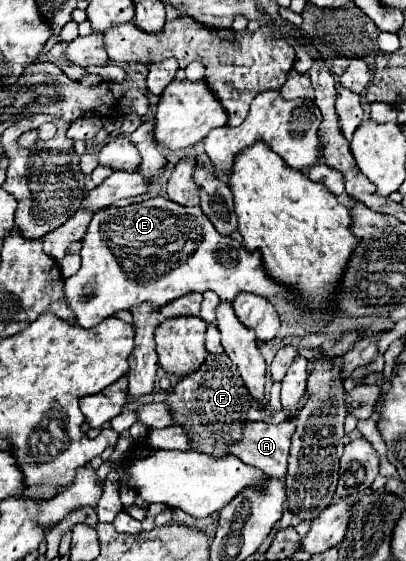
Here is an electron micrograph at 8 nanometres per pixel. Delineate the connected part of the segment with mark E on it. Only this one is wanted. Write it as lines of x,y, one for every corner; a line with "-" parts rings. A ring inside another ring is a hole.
154,197
144,203
134,203
122,209
106,207
98,211
88,227
86,239
82,241
80,257
82,267
76,275
64,281
64,291
70,309
76,313
78,325
84,329
92,329
104,319
114,317
116,311
130,311
134,305
150,303
152,309
160,309
178,297
204,291
214,291
222,303
232,303
234,297
242,291
256,293
262,297
280,297
290,303
298,303
288,289
274,283
266,275
258,251
248,253
238,239
218,235
218,231
214,229
210,219
200,211
200,207
184,207
164,197

